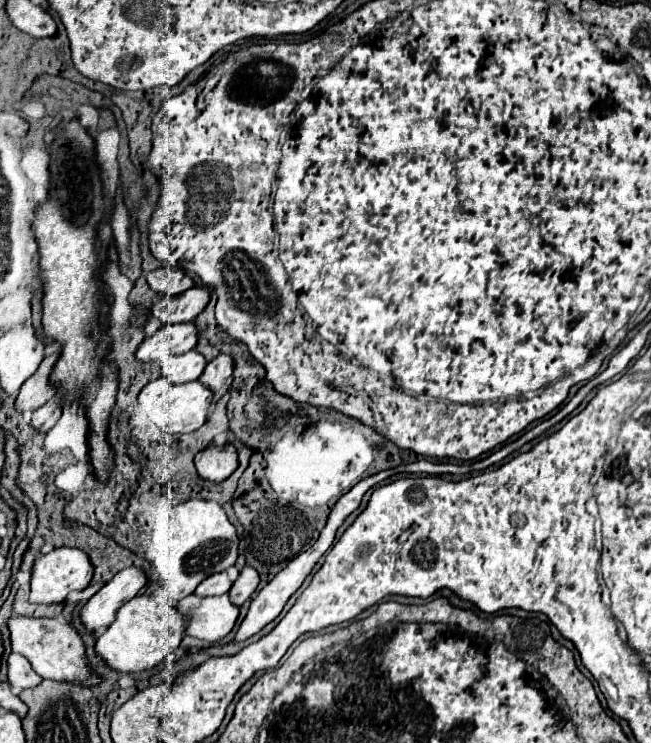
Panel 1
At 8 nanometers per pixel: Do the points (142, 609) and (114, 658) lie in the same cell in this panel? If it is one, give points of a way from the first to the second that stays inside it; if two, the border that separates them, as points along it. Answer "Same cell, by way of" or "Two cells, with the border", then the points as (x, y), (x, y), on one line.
Same cell, by way of (136, 636)

